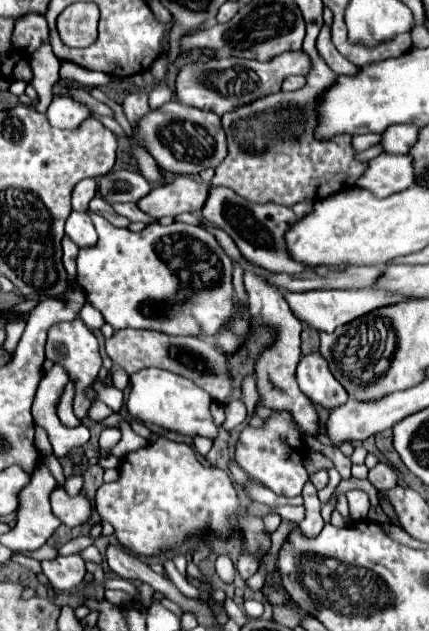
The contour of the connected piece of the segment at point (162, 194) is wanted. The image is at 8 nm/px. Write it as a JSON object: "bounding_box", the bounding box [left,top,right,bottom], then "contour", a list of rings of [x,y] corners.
{"bounding_box":[137,176,207,218],"contour":[[[179,176],[175,182],[151,190],[137,202],[137,208],[153,218],[195,212],[205,204],[207,192],[207,184],[199,184],[189,176]]]}

